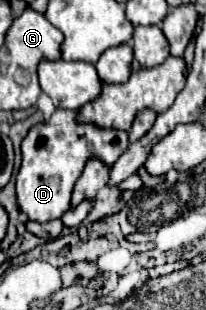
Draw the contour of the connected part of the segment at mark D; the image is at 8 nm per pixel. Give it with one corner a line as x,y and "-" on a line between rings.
56,109
54,115
30,129
28,137
22,141
22,167
16,177
16,195
20,209
30,221
46,223
60,219
70,209
70,195
76,179
84,171
88,159
100,159
108,169
128,147
126,131
100,129
96,125
76,123
76,111

